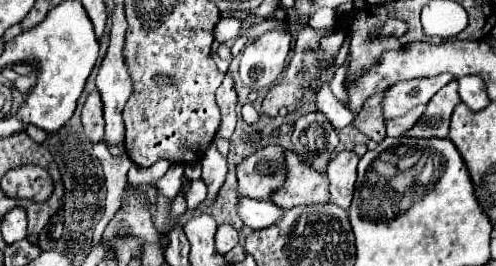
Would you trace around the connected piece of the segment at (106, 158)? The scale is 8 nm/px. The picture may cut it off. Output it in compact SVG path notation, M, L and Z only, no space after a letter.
M101 142L93 144L93 154L95 154L95 156L99 158L99 162L103 164L107 195L104 216L94 228L91 247L99 243L109 220L111 220L111 216L113 216L115 210L121 206L121 196L123 196L123 190L125 190L125 186L127 186L127 170L129 170L129 166L131 166L131 160L127 160L125 154L113 156L113 154L109 152L109 148L107 148L105 144L101 144Z

